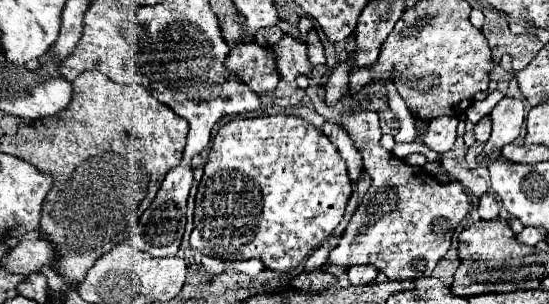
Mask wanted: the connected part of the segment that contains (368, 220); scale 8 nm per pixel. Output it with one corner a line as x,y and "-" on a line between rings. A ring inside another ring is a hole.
358,106
352,110
342,112
342,126
350,132
350,138
354,140
356,148
362,154
364,160
364,170
370,174
372,184
354,212
348,228
344,230
340,244
330,252
330,262
332,264
342,264
342,266
360,266
360,264
370,264
376,266
380,272
384,272
390,280
416,280
430,276
436,262
448,252
450,240
452,240
452,230
464,220
464,216
470,210
468,196
464,192
464,186
460,182
438,182
432,174
428,174
420,166
410,166
406,160
394,156
394,152
388,152
380,144
380,124
378,124
378,114

